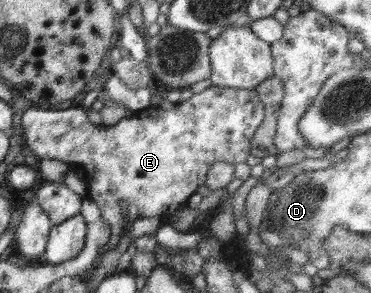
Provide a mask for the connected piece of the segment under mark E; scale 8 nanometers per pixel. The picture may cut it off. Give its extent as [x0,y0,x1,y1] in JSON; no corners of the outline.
[21,85,264,276]

